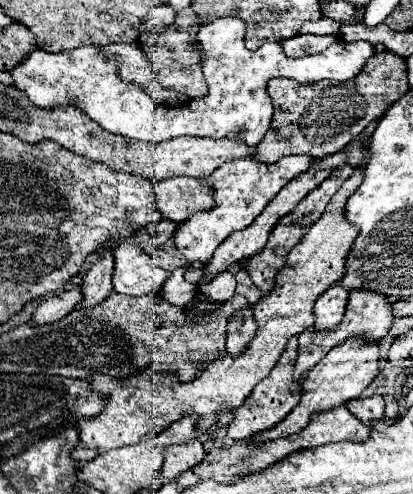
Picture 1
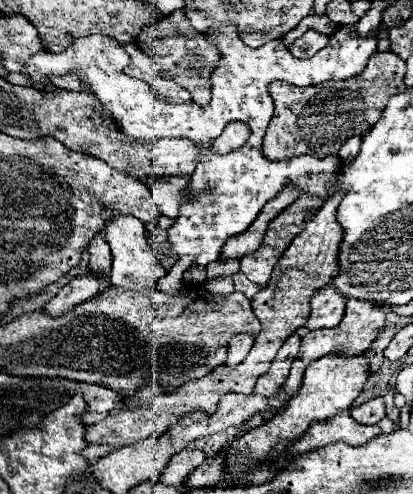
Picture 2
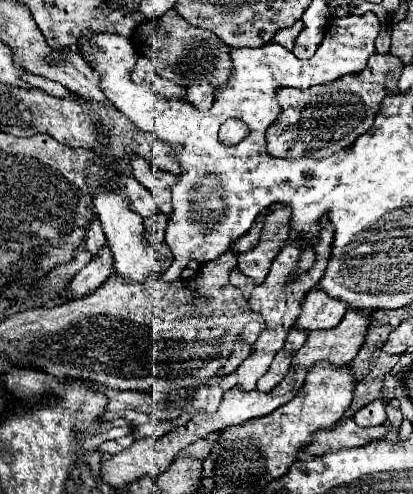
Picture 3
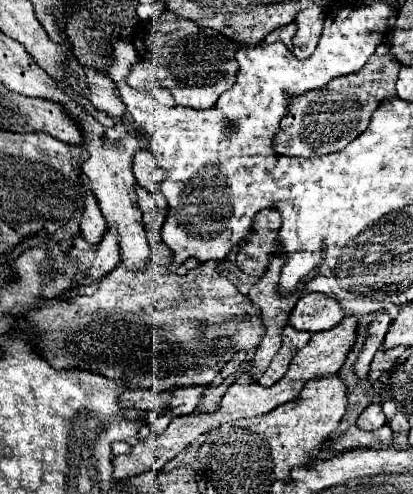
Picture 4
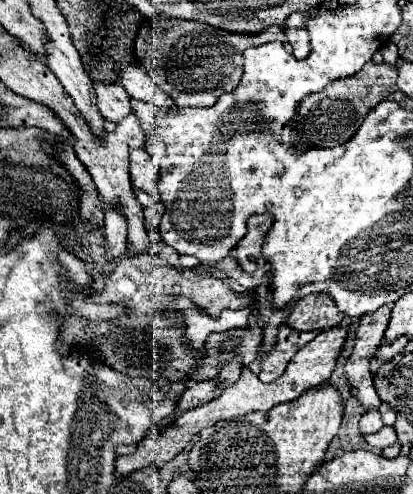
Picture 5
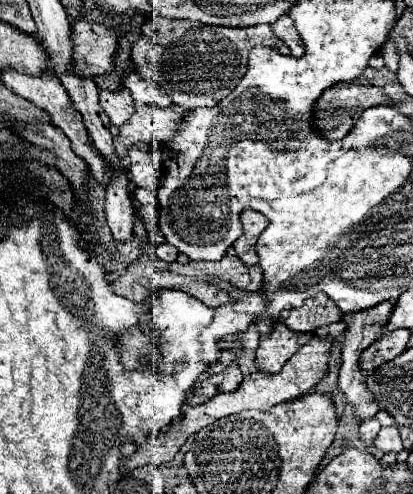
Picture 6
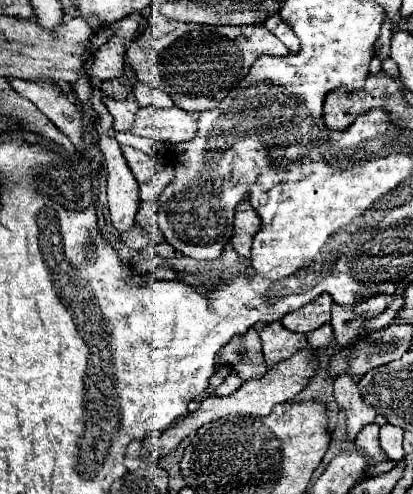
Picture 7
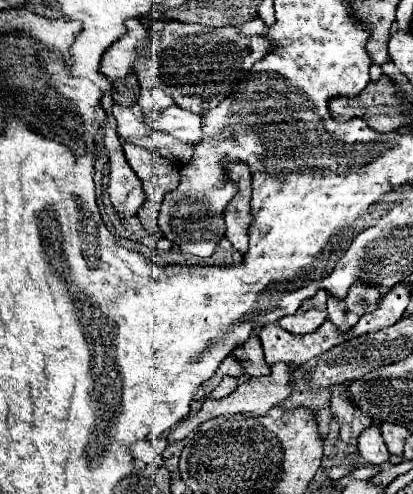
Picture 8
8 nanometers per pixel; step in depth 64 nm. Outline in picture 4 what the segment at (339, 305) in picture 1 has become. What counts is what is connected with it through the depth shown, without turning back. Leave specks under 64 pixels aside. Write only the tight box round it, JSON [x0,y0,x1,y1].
[290,292,344,332]

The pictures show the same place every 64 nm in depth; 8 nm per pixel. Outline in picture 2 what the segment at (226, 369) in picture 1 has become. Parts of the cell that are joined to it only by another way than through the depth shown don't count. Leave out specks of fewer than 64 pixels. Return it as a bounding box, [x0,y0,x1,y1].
[86,194,342,448]

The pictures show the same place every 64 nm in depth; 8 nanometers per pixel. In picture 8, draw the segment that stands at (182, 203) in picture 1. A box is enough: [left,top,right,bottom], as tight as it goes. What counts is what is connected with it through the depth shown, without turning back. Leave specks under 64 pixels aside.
[122,142,154,180]

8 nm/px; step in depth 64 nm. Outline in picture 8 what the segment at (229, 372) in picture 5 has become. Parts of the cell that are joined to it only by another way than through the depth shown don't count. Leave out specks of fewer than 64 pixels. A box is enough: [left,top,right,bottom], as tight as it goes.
[210,376,238,398]

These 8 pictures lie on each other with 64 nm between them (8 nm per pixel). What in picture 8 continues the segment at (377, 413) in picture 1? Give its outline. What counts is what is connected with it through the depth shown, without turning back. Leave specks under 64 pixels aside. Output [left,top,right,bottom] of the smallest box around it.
[358,426,390,466]

